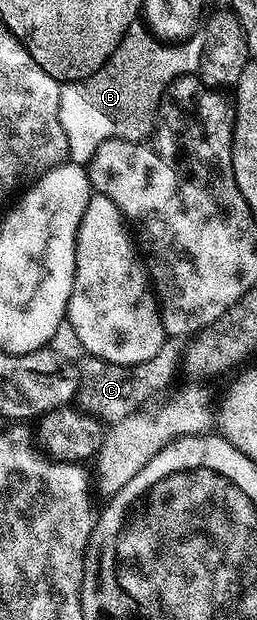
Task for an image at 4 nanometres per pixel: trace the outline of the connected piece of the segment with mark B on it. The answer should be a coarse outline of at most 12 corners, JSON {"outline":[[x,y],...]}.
{"outline":[[134,23],[101,69],[59,88],[68,160],[146,140],[202,38]]}

